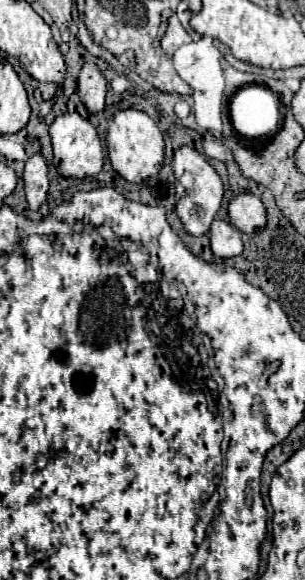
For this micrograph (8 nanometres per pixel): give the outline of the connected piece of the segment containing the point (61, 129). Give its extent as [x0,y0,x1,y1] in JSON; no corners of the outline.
[49,113,103,177]

